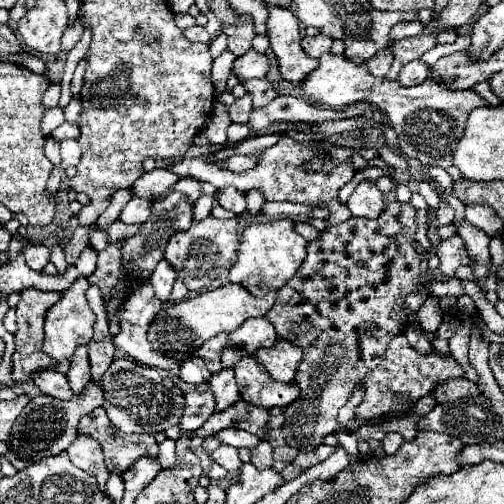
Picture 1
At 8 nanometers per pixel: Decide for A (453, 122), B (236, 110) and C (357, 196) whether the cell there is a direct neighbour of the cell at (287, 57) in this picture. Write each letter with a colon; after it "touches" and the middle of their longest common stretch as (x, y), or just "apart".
A: touches (310, 73)
B: apart
C: apart

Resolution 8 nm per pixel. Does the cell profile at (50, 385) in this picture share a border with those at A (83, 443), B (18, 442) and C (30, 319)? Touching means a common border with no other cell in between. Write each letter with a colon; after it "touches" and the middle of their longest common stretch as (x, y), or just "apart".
A: apart
B: touches (55, 397)
C: touches (37, 372)

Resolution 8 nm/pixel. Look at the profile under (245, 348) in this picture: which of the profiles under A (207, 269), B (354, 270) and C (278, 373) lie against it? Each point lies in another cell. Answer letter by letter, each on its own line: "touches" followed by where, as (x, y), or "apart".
A: apart
B: touches (273, 326)
C: touches (266, 347)

